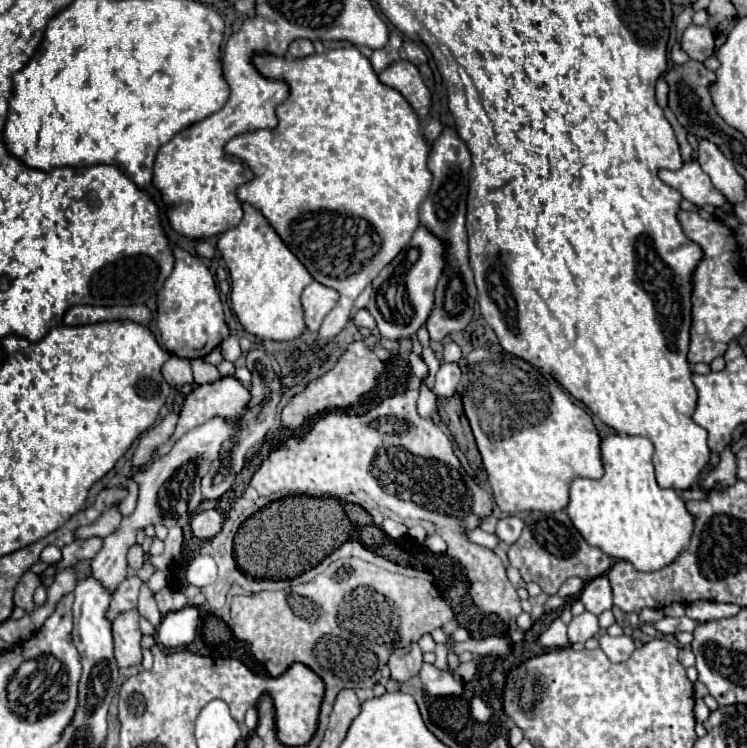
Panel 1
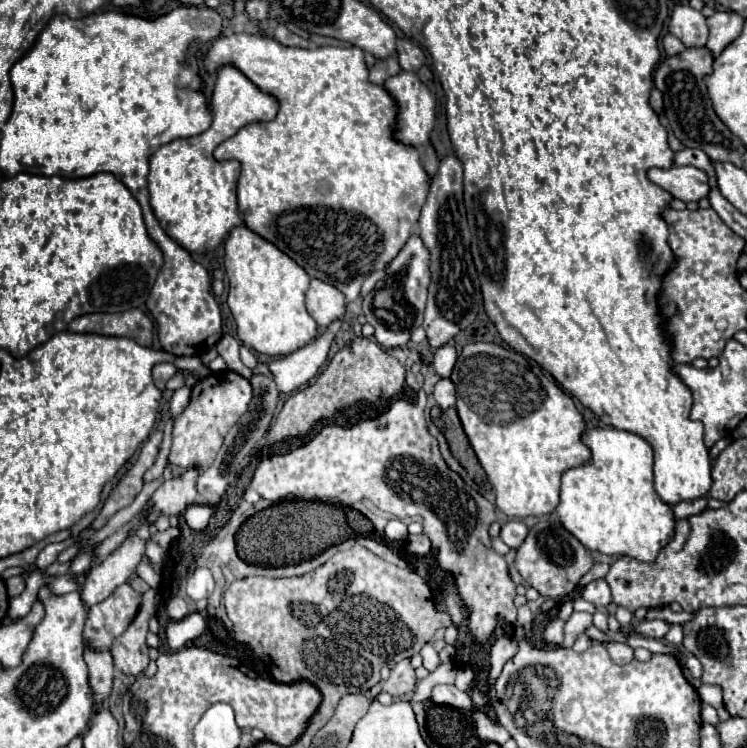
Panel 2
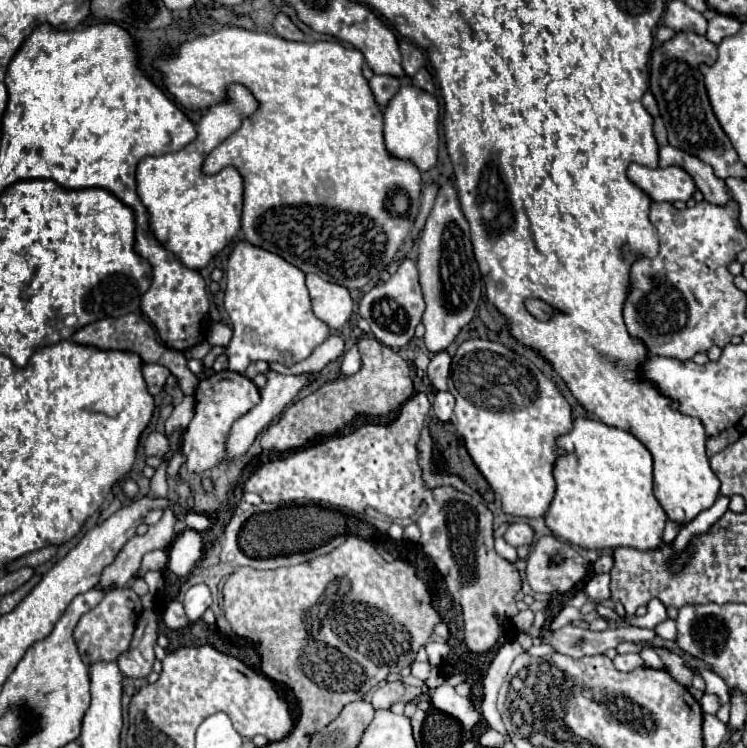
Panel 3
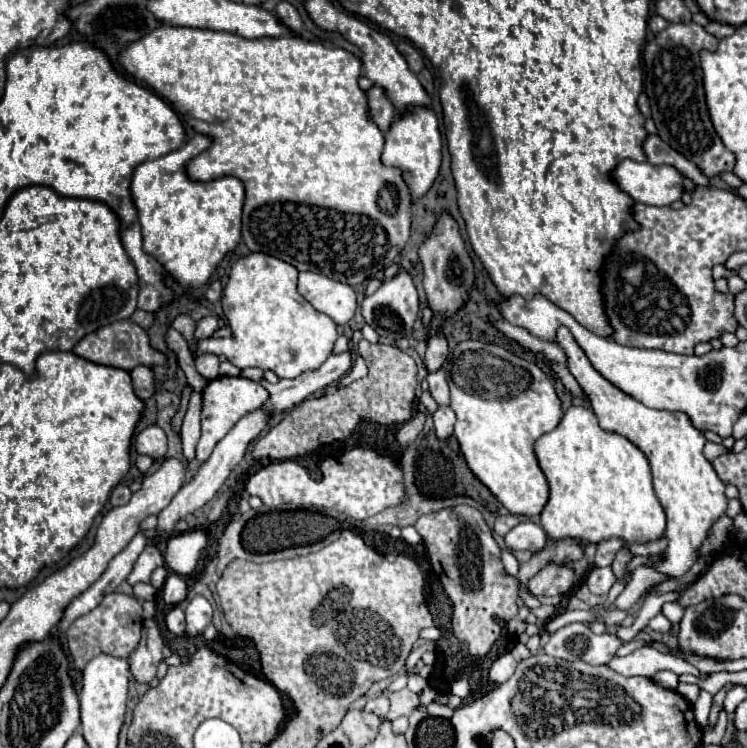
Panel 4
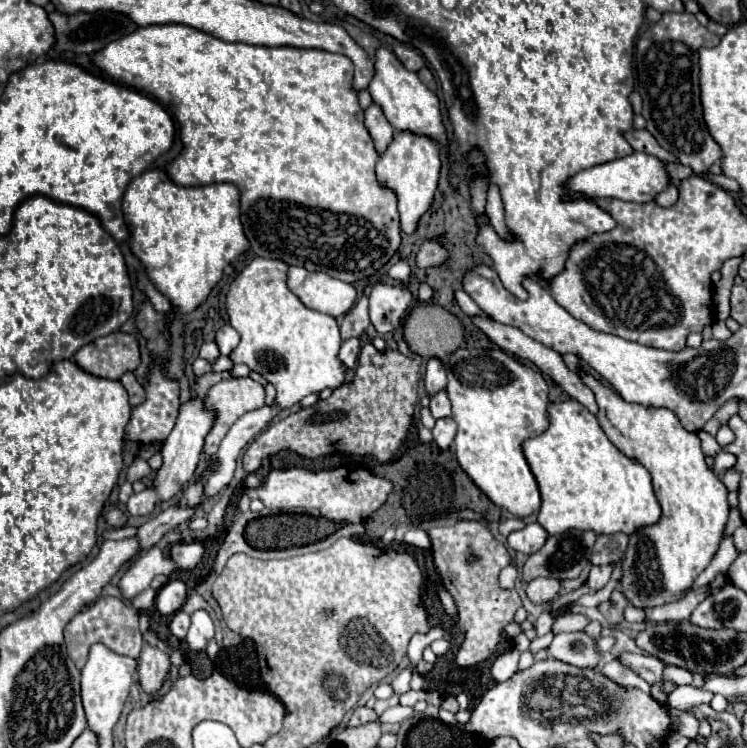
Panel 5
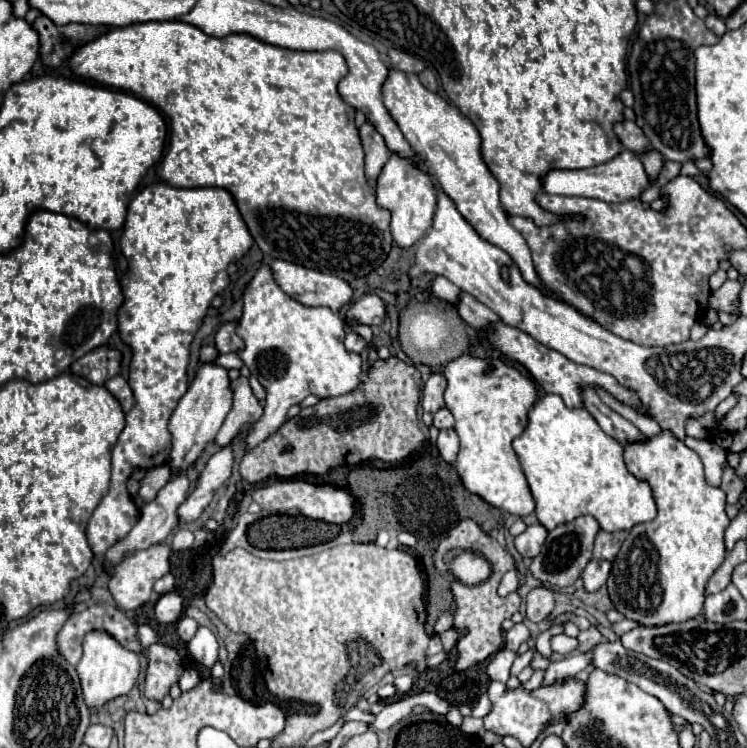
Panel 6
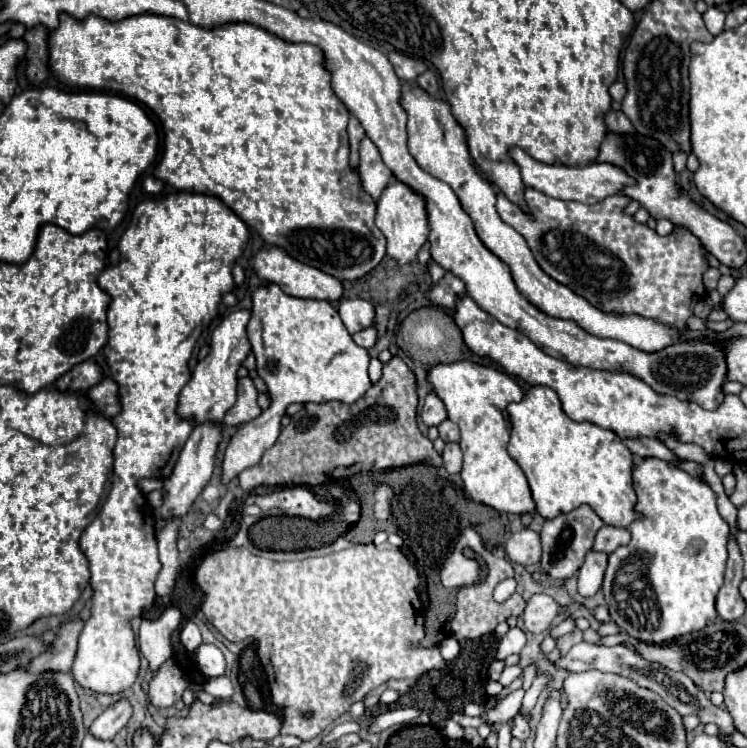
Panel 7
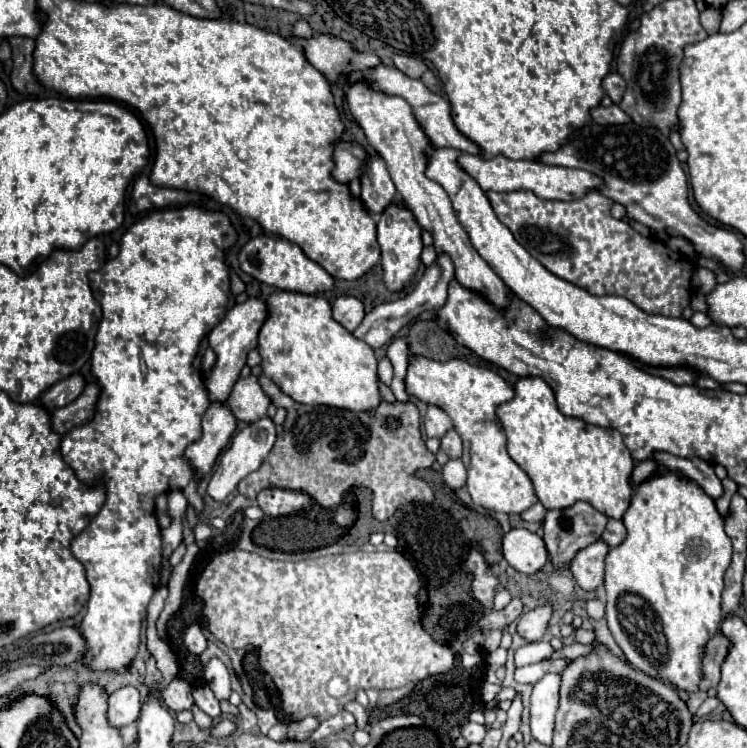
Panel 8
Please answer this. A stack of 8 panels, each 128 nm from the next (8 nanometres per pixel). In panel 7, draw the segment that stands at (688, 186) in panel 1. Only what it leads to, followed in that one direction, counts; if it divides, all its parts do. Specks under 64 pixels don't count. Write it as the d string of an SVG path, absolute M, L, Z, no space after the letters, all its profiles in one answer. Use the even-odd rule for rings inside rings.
M512 146L508 150L508 156L514 160L514 164L520 168L522 182L526 188L540 190L542 194L558 200L576 200L576 202L600 202L600 198L612 196L620 192L620 186L628 186L628 178L616 170L612 164L588 164L588 166L558 166L558 164L542 164L530 158L520 148Z

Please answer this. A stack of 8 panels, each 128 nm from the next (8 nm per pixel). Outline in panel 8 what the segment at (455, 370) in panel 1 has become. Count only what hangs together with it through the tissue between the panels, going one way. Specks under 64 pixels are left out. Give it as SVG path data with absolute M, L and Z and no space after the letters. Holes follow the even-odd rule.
M448 460L446 466L442 468L442 476L450 490L462 488L466 484L466 468L464 468L462 460Z

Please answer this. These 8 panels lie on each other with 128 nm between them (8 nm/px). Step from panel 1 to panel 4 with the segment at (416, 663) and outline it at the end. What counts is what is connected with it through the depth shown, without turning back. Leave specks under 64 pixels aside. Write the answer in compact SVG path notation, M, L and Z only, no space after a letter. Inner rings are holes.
M376 696L376 698L370 698L370 700L366 702L364 712L372 712L372 714L376 714L376 716L384 718L384 716L386 716L386 712L388 712L388 706L390 706L388 696Z

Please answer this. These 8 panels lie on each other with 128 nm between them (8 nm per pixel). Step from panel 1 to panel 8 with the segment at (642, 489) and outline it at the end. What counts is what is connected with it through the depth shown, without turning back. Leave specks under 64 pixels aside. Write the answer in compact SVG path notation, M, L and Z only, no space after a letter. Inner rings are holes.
M538 376L520 378L514 384L514 398L500 404L496 416L508 436L508 454L530 476L538 500L548 510L568 508L584 500L608 518L620 520L624 516L632 500L628 478L634 460L618 430L564 416L556 406L552 388Z

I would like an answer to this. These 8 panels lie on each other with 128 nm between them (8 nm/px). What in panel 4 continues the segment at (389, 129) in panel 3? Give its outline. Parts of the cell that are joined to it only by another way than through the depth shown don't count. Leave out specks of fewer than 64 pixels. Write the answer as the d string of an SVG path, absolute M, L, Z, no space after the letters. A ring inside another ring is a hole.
M416 108L394 120L392 128L386 132L386 144L382 152L382 164L394 166L402 172L408 184L412 202L422 198L434 184L442 160L442 136L438 132L438 120L430 108Z

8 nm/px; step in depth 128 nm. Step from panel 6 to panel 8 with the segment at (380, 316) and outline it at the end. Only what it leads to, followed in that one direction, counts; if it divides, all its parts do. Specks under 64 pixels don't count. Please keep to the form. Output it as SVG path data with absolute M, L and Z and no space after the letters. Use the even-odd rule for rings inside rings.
M340 296L332 302L332 316L338 324L342 324L348 332L354 332L356 326L364 318L364 306L354 296Z

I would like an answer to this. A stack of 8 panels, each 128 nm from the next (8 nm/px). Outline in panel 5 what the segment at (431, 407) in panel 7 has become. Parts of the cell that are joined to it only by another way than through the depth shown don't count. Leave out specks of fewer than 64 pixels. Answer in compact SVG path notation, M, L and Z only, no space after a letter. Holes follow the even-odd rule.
M436 358L428 360L424 384L426 384L426 392L430 398L446 388L446 372L444 372L444 366L440 360L436 360Z

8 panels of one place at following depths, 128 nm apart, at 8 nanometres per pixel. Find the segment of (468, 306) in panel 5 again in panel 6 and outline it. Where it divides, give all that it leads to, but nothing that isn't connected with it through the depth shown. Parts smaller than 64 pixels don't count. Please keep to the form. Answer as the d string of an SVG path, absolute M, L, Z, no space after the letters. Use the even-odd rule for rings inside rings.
M436 276L434 282L432 282L432 292L434 292L438 298L442 298L442 300L446 300L446 302L452 302L452 304L456 304L456 290L458 290L458 286L452 284L452 282L450 282L448 278L444 278L444 276Z

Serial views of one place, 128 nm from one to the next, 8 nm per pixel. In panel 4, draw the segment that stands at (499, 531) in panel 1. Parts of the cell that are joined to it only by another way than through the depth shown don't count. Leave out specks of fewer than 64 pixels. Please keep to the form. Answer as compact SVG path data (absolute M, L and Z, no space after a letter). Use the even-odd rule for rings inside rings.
M520 522L516 528L512 528L506 534L506 546L510 550L530 550L530 552L538 552L546 546L546 532L542 526L534 524L534 522Z

